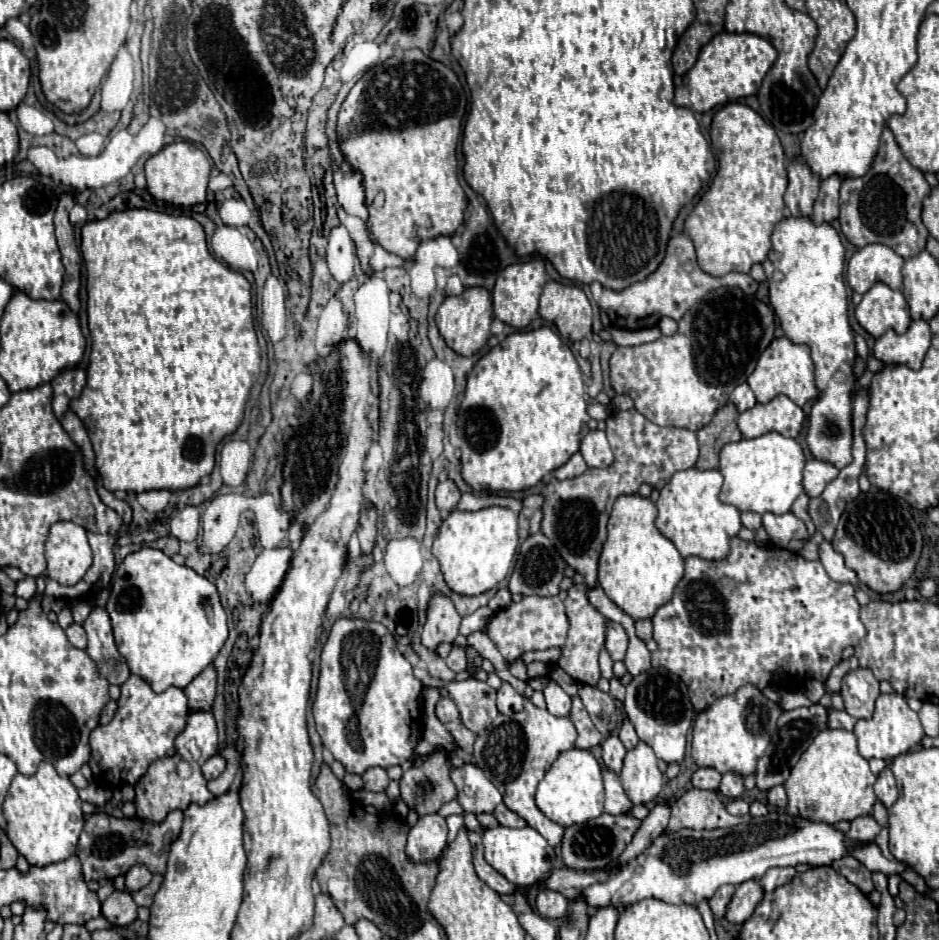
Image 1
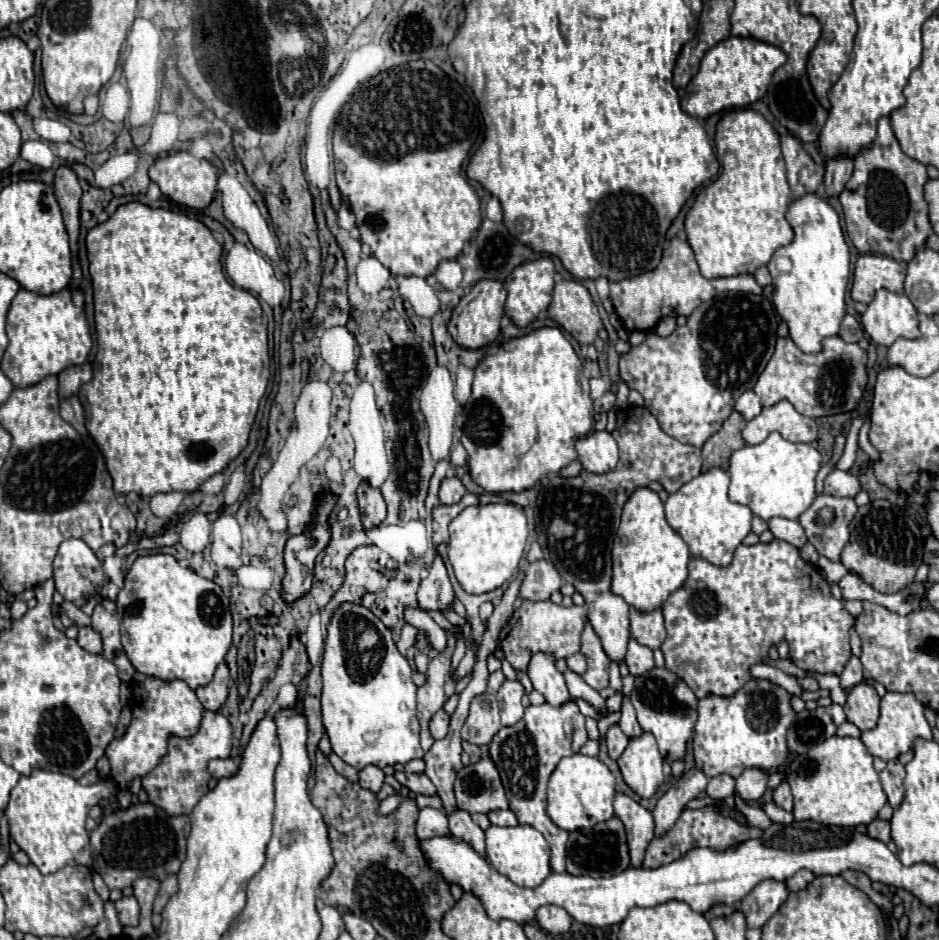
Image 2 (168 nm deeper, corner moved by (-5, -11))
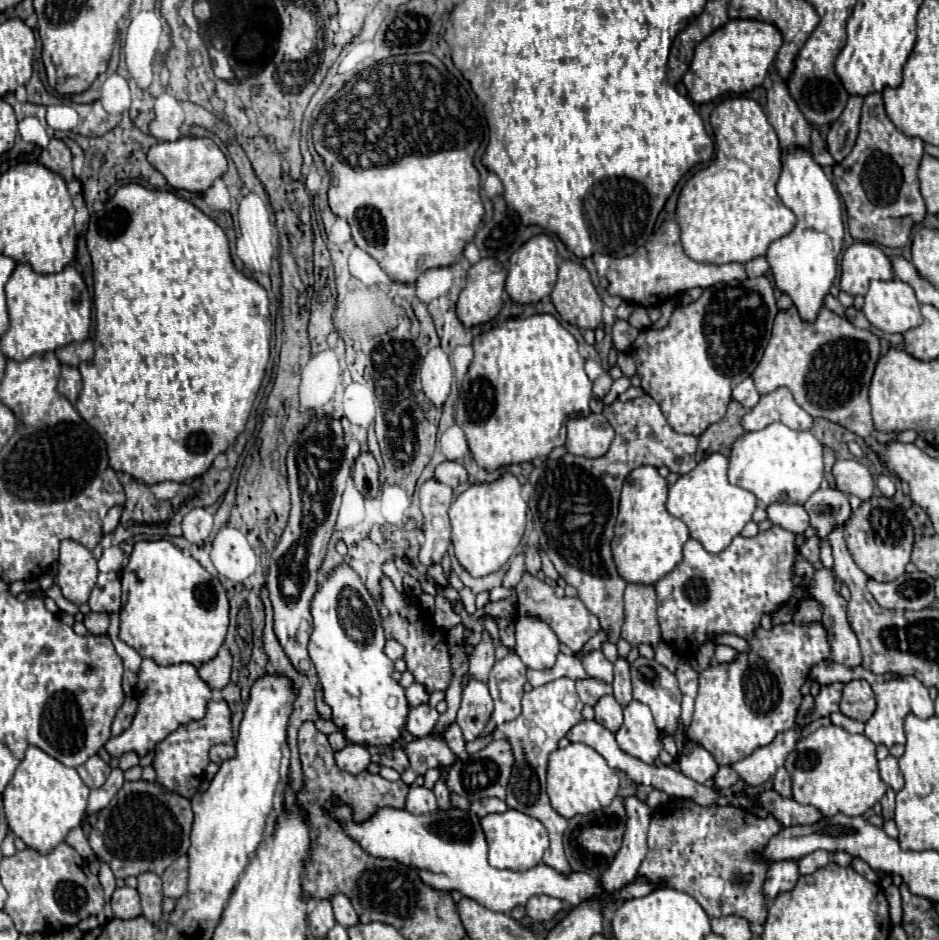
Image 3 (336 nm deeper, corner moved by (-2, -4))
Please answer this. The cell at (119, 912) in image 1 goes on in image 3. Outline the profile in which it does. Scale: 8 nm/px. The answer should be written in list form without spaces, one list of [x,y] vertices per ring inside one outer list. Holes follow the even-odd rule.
[[[117,887],[111,897],[111,907],[115,917],[119,919],[133,919],[141,915],[141,903],[139,893],[131,887]]]

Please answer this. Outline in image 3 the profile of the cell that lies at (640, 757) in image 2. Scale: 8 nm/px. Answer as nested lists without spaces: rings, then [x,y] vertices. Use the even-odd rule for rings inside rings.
[[[633,699],[629,707],[623,707],[623,715],[625,721],[615,733],[619,747],[645,763],[655,763],[663,747],[659,729],[653,721],[649,707]]]

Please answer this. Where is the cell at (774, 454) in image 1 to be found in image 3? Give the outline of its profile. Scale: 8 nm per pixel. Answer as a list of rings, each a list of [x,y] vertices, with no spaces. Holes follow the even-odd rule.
[[[771,423],[761,431],[741,435],[729,457],[729,481],[751,491],[763,505],[771,503],[805,503],[821,485],[823,481],[823,445],[809,433],[809,431],[793,431],[783,423]]]

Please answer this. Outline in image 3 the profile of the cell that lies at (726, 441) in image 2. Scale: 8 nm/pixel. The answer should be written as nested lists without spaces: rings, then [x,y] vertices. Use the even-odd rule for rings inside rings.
[[[731,401],[729,409],[727,409],[727,415],[721,421],[709,425],[699,435],[699,447],[697,447],[695,459],[701,461],[715,451],[729,457],[733,443],[745,433],[745,429],[741,427],[741,417],[743,415],[745,415],[745,409],[741,407],[741,403]]]

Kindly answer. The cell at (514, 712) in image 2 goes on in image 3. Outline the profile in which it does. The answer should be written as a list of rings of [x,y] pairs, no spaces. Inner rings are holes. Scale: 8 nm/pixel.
[[[509,653],[507,657],[499,659],[489,674],[489,691],[495,705],[491,723],[497,727],[505,721],[511,721],[521,715],[521,697],[523,697],[523,685],[525,679],[525,665],[521,663],[517,653]]]

